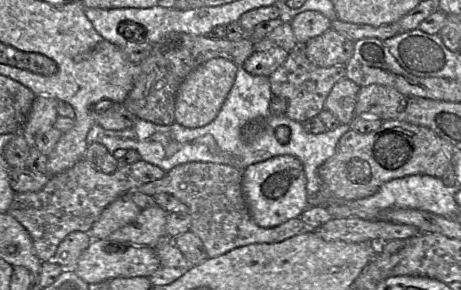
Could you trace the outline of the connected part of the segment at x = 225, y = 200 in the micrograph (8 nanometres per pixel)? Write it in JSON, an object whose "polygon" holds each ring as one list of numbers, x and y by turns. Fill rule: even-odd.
{"polygon":[[189,162,174,167,159,180,139,186,133,193,149,196,168,193,184,203,191,216,189,231,202,241,209,258,249,244,282,242,309,229,300,218,290,219,272,228,258,226,241,194,242,172,225,164]]}

